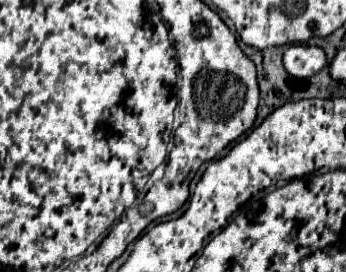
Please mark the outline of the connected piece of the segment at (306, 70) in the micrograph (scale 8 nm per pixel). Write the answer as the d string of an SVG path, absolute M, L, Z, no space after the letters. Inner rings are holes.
M292 44L284 52L284 66L294 78L310 78L328 64L326 54L318 46Z

